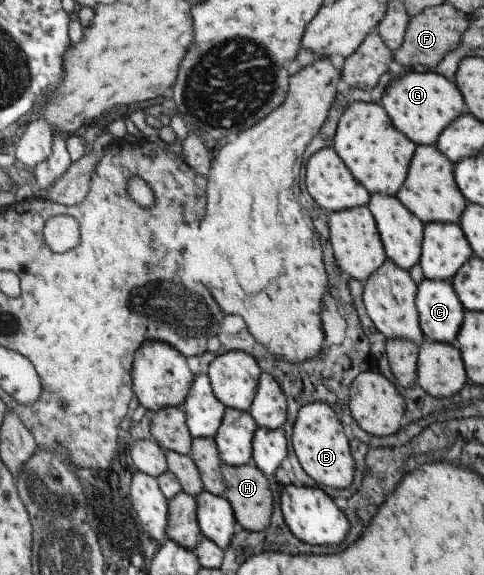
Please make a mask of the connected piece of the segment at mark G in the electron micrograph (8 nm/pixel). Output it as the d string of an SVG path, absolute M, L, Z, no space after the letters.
M410 72L398 75L389 82L380 104L384 106L394 128L410 138L414 144L432 144L440 132L460 114L464 112L464 98L458 92L455 82L446 76L430 72Z

